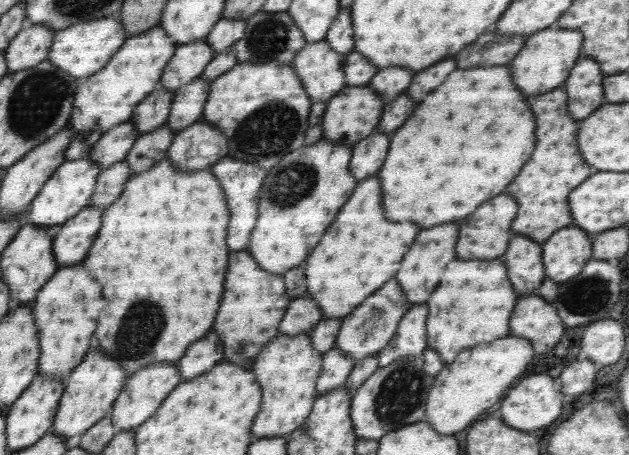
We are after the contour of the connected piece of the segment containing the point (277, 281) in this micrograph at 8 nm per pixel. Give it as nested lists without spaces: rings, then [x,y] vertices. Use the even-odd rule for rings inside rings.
[[[249,251],[232,252],[228,256],[224,288],[226,290],[220,314],[216,314],[214,330],[224,344],[224,360],[251,370],[258,353],[279,334],[282,317],[285,316],[290,302],[284,278],[280,274],[268,274],[264,268],[260,268],[260,264],[256,264]]]

